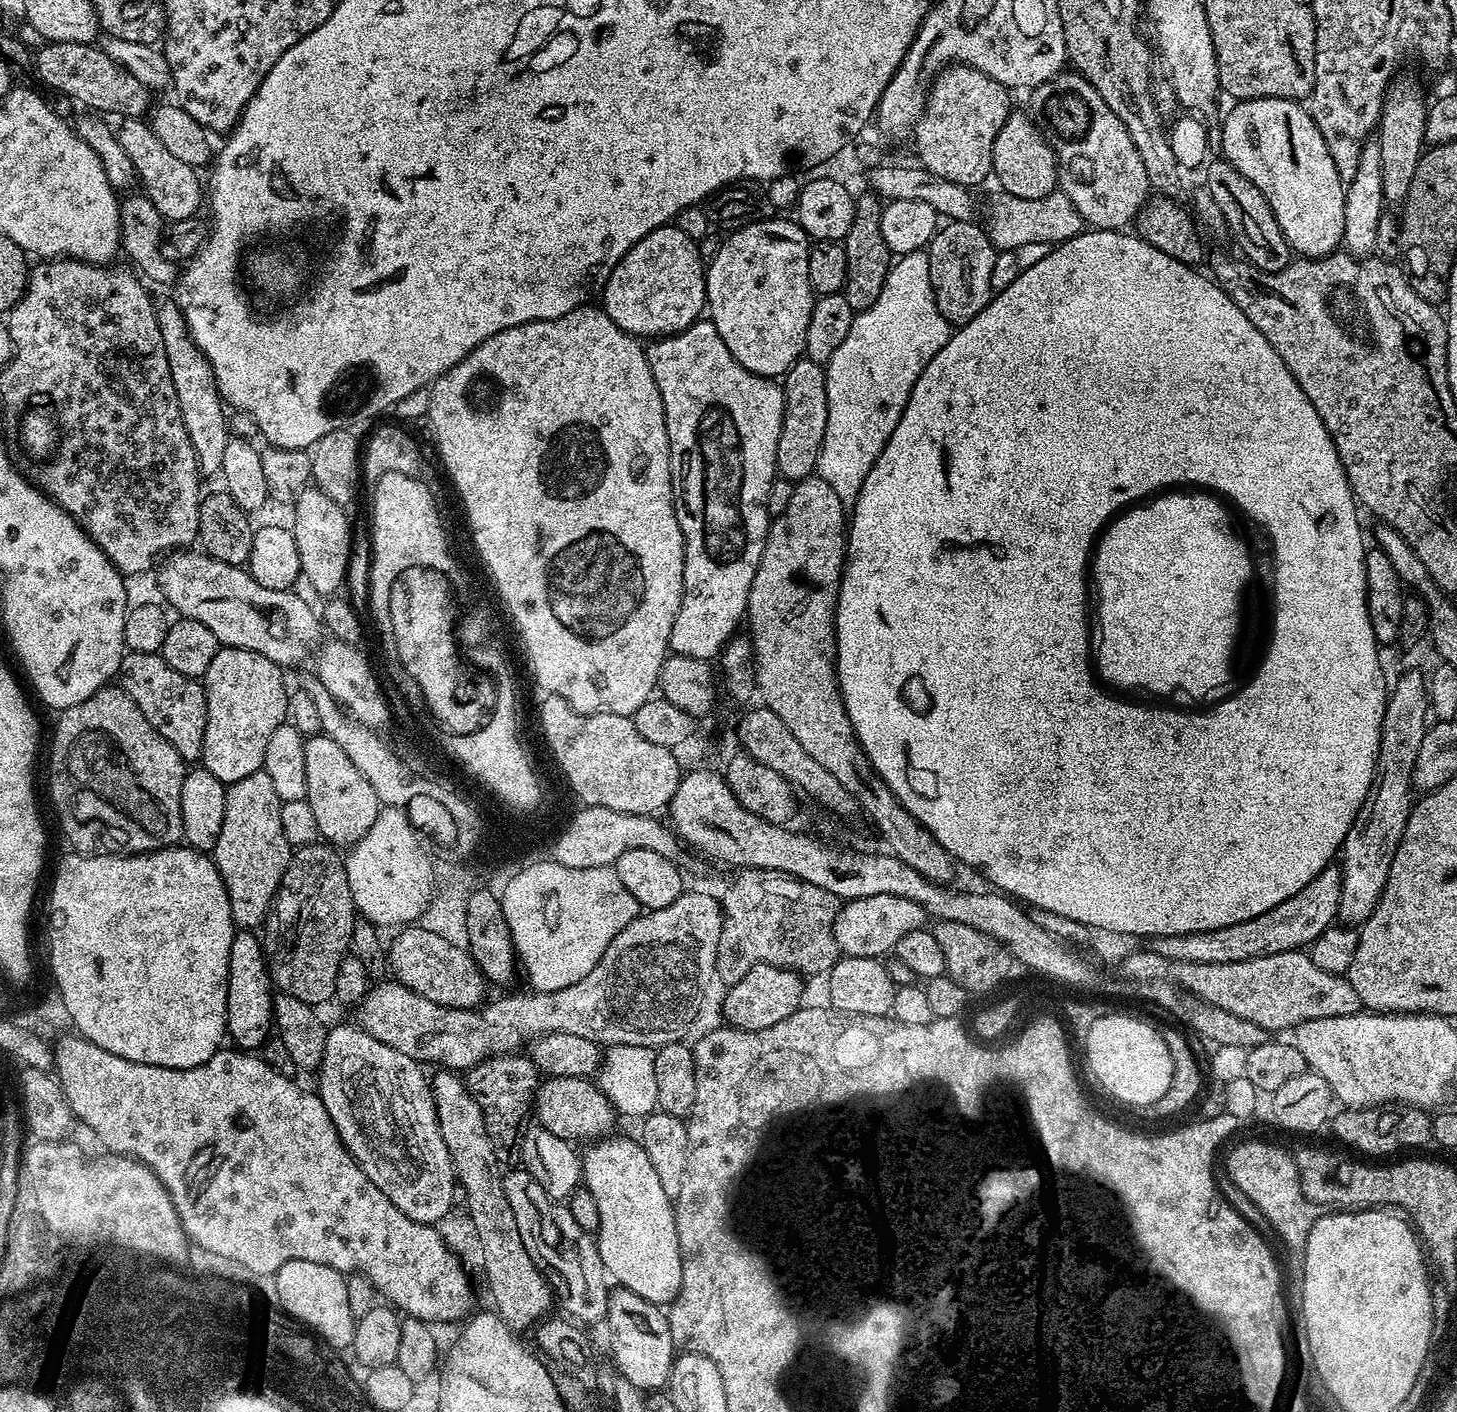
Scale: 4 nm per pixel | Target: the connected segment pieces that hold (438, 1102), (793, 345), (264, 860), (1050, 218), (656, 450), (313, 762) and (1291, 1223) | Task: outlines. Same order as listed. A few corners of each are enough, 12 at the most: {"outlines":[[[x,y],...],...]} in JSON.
{"outlines":[[[431,1077],[438,1130],[468,1195],[494,1311],[513,1332],[553,1311],[522,1246],[482,1110]],[[795,219],[729,231],[707,315],[754,374],[804,356],[814,293]],[[262,770],[226,788],[214,863],[232,923],[263,925],[292,858]],[[1064,192],[992,200],[990,242],[1015,252],[1085,231]],[[603,307],[486,338],[426,420],[533,678],[657,691],[662,394]],[[304,741],[320,836],[358,843],[382,807],[342,747]],[[1248,1140],[1233,1186],[1286,1247],[1304,1249],[1317,1213],[1291,1151]]]}

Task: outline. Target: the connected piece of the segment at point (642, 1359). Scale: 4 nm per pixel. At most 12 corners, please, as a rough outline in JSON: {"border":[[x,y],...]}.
{"border":[[629,1288],[608,1297],[615,1371],[644,1394],[674,1359],[667,1311]]}

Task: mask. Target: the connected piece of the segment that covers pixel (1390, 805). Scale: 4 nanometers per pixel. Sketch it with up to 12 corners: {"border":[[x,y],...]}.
{"border":[[1425,673],[1391,685],[1376,773],[1344,839],[1338,916],[1365,924],[1412,811]]}

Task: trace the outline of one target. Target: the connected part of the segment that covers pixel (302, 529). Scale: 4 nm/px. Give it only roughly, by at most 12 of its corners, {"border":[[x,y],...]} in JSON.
{"border":[[309,486],[291,505],[303,583],[345,587],[354,529]]}

